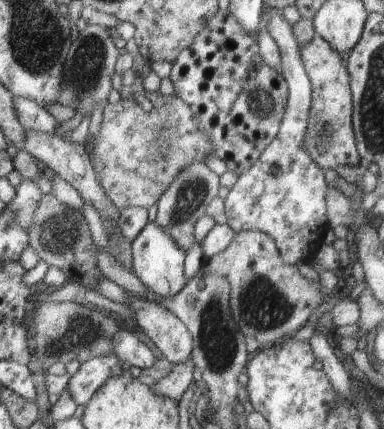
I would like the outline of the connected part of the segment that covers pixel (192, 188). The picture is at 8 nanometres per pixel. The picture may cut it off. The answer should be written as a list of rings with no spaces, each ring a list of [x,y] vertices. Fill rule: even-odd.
[[[195,161],[184,168],[170,184],[170,187],[157,201],[157,215],[154,223],[164,229],[185,252],[196,242],[195,223],[206,214],[208,204],[218,196],[219,176],[217,176],[205,163]]]

